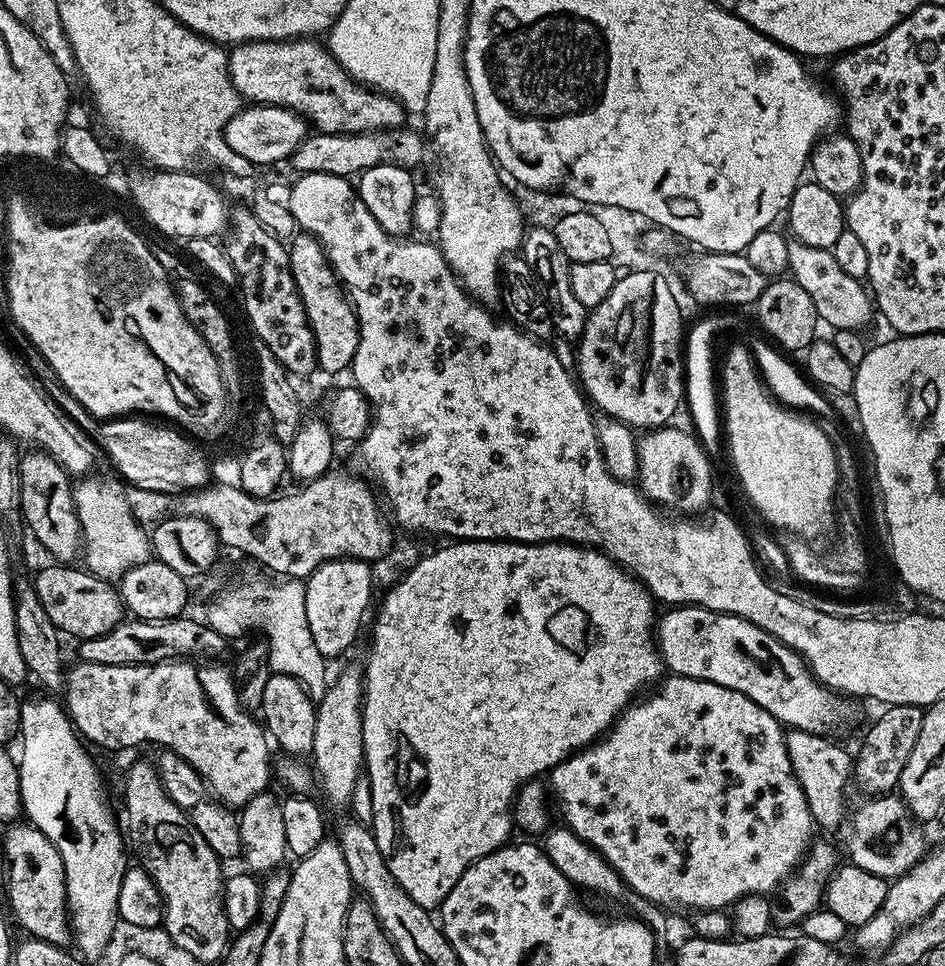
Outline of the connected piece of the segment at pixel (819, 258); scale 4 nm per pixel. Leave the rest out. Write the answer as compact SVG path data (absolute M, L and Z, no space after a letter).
M795 238L787 244L787 262L791 279L798 282L814 302L819 321L830 325L831 329L861 329L874 316L874 302L867 287L859 280L843 273L835 261L831 249L806 246Z

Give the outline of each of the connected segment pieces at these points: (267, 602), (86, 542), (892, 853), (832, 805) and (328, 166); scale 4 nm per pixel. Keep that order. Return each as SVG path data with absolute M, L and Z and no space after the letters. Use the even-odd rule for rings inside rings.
M257 571L246 573L241 580L236 580L229 588L221 590L220 597L208 608L207 627L212 628L226 638L240 636L243 632L250 631L251 628L257 628L260 631L257 633L262 634L263 639L267 641L269 646L269 666L271 671L278 675L289 675L290 678L297 679L312 699L319 702L324 696L326 687L326 679L324 680L326 658L322 654L318 654L318 646L314 646L314 638L310 638L310 626L306 626L306 590L304 589L304 580L272 579L265 575L263 571Z
M92 478L81 479L73 491L73 502L76 504L77 517L83 532L83 551L86 554L88 552L86 568L103 580L116 582L134 566L145 564L149 560L150 536L138 516L136 521L136 516L128 505L128 496L124 493L125 485L119 479L88 479Z
M876 794L864 801L852 812L844 824L840 836L844 839L847 859L854 866L870 874L878 874L889 882L906 874L926 853L924 832L912 811L896 794Z
M789 731L785 735L786 754L790 754L790 766L806 794L806 806L810 810L815 827L836 828L844 820L844 791L854 776L854 756L828 736L813 732Z
M410 128L392 129L388 132L329 132L313 133L305 137L299 148L290 157L296 172L338 174L349 178L359 175L370 166L398 164L410 170L420 163L424 154L421 138Z

